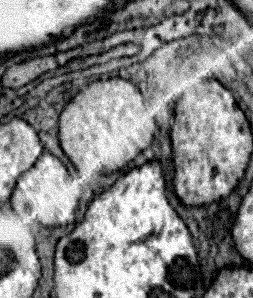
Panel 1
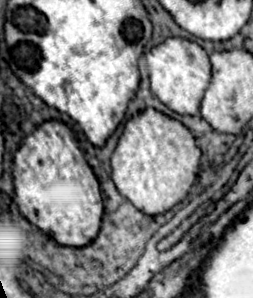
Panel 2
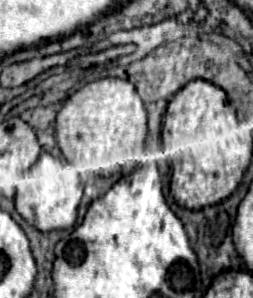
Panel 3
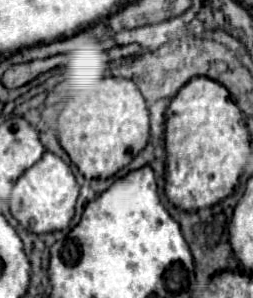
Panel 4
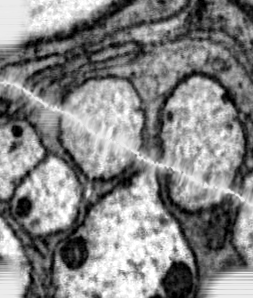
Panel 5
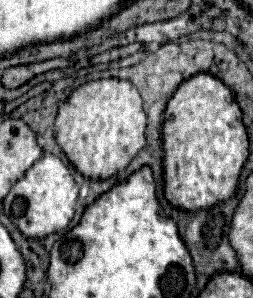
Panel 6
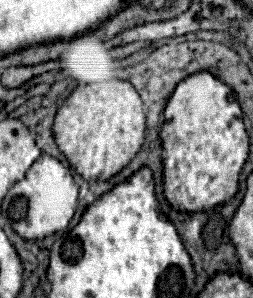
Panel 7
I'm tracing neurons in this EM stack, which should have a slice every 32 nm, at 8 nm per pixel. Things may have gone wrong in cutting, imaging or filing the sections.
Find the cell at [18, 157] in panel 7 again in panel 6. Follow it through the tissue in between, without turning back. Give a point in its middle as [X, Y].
[4, 152]

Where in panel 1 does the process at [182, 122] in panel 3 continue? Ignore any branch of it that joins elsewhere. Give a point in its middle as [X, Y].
[213, 142]

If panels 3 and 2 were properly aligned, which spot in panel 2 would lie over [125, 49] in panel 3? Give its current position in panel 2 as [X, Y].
[168, 241]

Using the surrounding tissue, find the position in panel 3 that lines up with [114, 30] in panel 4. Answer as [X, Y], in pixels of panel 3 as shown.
[110, 31]

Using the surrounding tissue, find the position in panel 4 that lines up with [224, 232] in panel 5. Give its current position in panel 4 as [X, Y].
[221, 231]

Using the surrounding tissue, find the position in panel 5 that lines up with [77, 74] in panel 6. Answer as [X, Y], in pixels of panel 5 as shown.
[74, 73]

